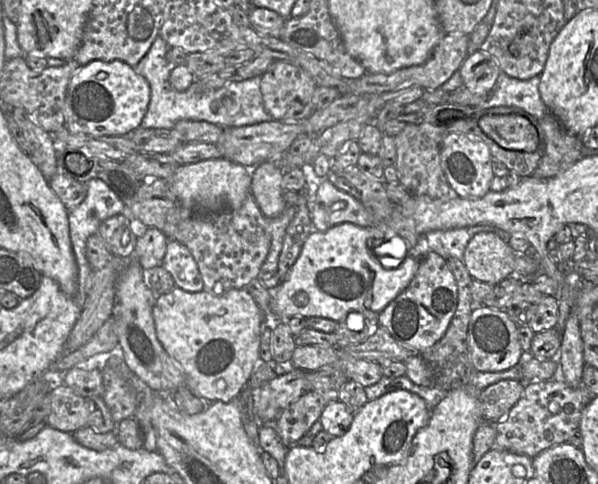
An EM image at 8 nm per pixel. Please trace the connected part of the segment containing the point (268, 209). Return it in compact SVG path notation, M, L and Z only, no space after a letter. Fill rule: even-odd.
M272 161L251 169L251 194L265 218L275 218L287 207L281 186L283 174L284 171Z

